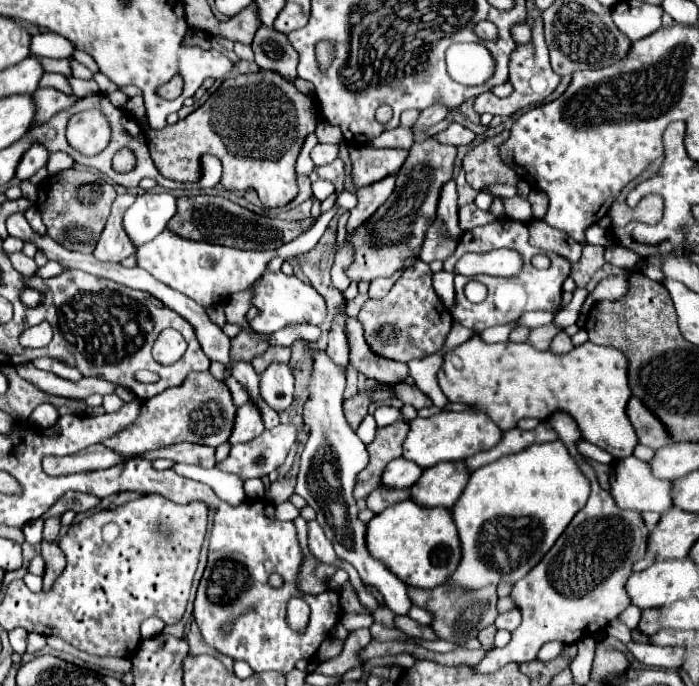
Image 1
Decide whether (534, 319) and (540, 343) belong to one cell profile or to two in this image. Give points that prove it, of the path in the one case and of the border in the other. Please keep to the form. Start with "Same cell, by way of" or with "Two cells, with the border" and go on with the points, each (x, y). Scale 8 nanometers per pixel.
Two cells, with the border (532, 330), (536, 329), (537, 327), (542, 327), (543, 325), (548, 325), (549, 323), (554, 322)

